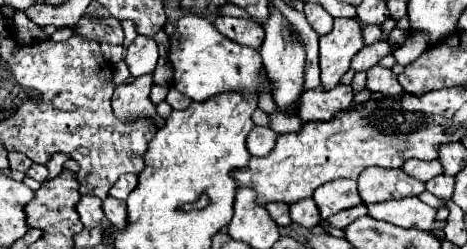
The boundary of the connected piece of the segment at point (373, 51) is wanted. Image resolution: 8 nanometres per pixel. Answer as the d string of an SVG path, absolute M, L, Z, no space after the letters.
M377 41L373 45L365 45L363 51L359 51L353 61L351 61L351 69L355 71L367 71L369 67L377 65L377 61L385 55L389 55L389 43L387 41Z

